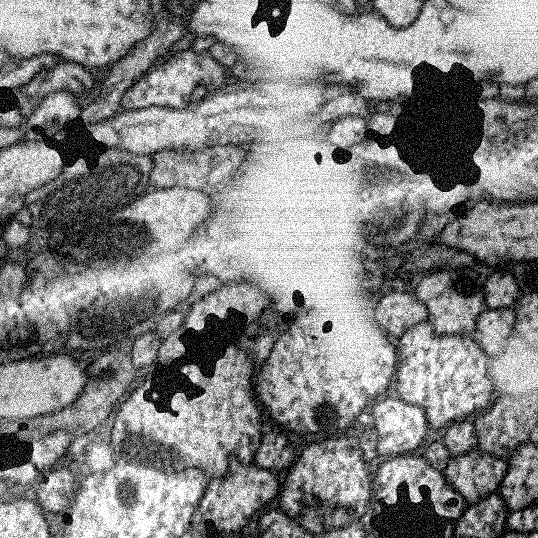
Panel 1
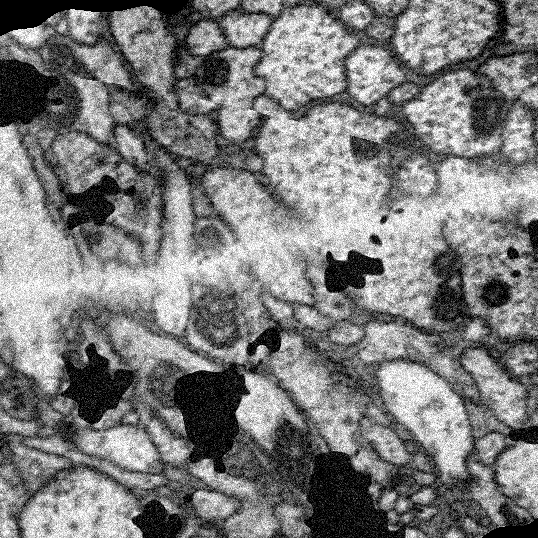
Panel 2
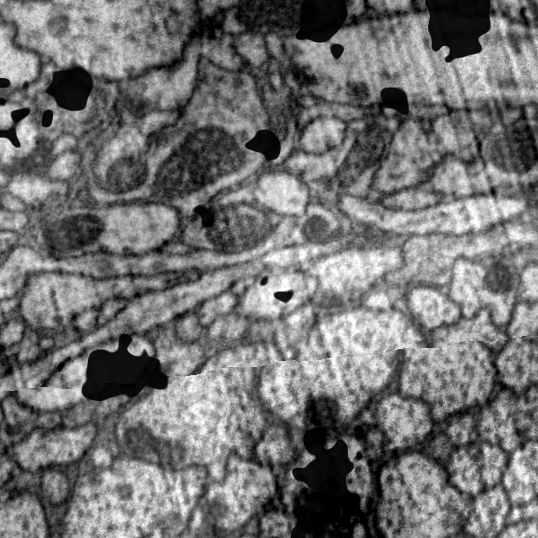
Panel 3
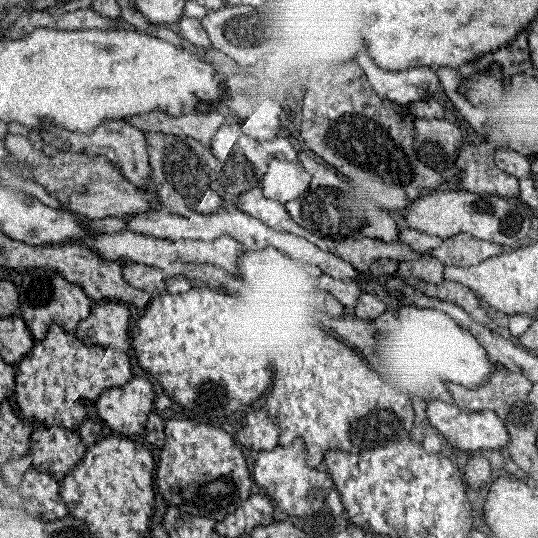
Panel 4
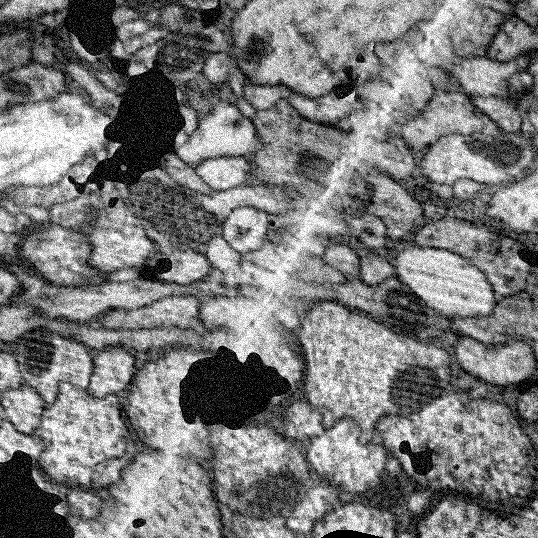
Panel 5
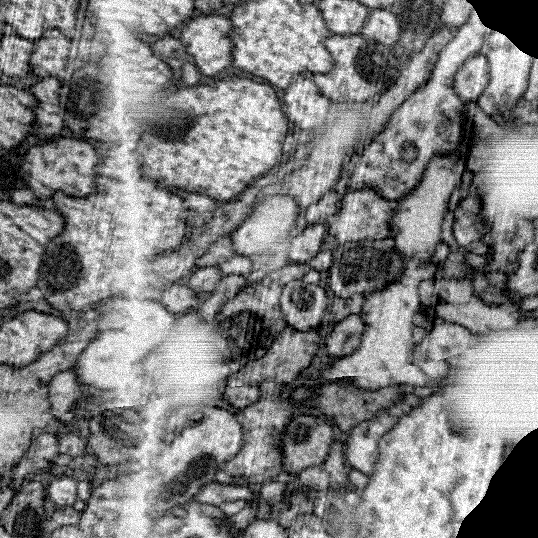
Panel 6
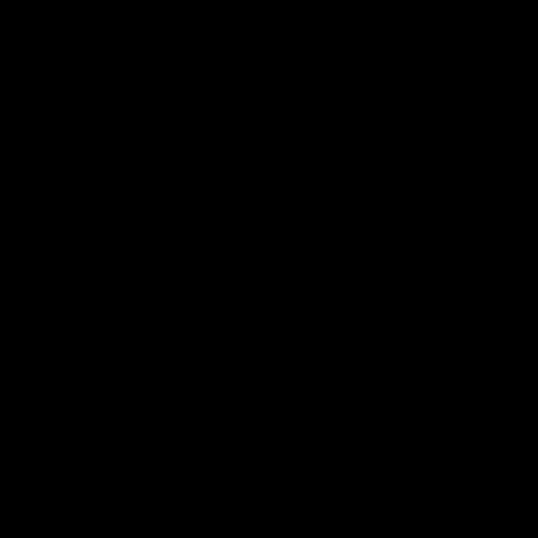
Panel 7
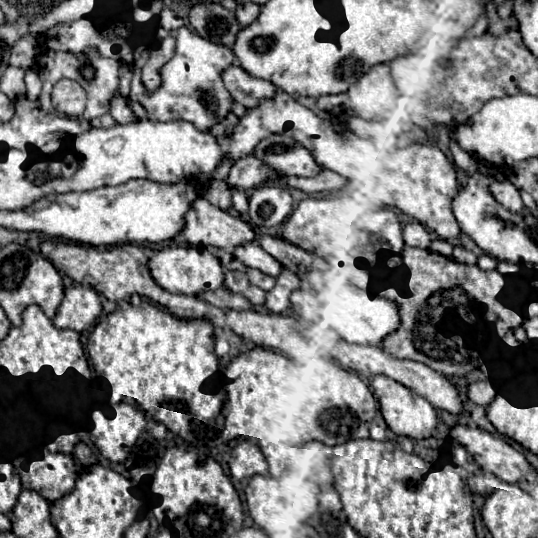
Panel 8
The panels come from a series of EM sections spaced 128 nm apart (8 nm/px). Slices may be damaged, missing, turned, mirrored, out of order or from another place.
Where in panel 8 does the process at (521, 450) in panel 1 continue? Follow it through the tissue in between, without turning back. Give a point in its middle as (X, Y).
(0, 487)

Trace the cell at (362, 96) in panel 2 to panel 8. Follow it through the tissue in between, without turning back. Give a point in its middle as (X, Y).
(113, 429)

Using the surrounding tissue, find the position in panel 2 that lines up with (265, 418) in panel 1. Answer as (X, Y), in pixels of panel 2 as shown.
(392, 200)

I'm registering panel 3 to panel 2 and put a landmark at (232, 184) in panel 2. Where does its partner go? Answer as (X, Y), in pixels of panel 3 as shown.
(370, 274)

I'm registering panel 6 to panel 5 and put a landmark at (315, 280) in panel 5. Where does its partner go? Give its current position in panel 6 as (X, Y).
(202, 252)

